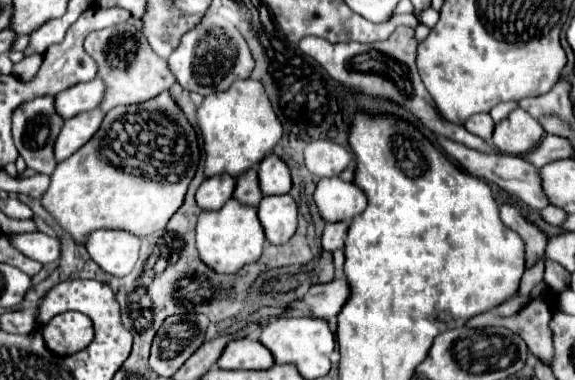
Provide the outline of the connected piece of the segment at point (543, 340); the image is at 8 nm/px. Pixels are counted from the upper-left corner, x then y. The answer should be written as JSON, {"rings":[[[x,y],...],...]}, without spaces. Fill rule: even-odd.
{"rings":[[[534,298],[522,312],[510,318],[502,318],[490,310],[474,316],[468,326],[504,326],[508,330],[514,330],[518,336],[522,336],[534,356],[544,362],[550,362],[550,354],[554,352],[554,348],[548,322],[550,306],[542,298]]]}

